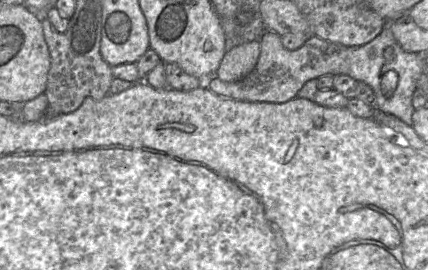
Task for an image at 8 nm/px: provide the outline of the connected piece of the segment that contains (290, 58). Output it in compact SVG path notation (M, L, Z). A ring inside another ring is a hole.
M266 30L260 38L260 55L255 68L244 78L235 82L224 82L216 75L205 80L213 93L230 99L248 102L284 103L295 97L303 85L324 75L340 75L341 65L347 61L349 47L310 35L296 50L286 49L281 36Z

